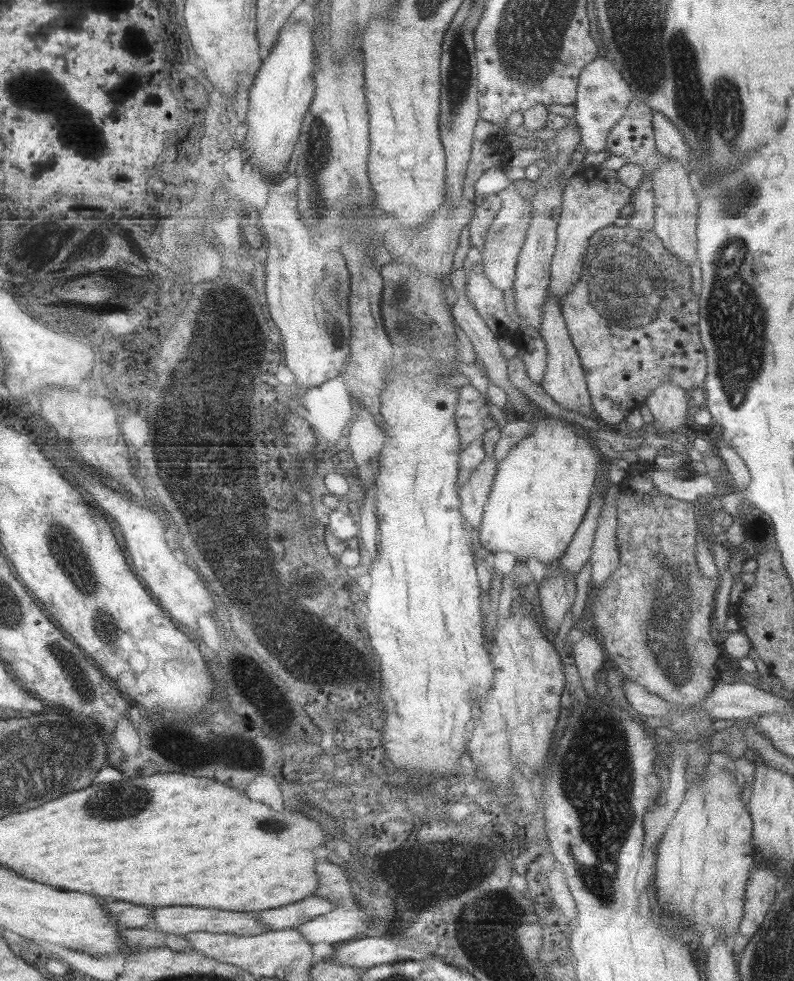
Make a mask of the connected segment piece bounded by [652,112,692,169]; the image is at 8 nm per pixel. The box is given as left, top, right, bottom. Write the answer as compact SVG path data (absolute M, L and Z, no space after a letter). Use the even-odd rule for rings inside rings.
M660 112L652 113L652 129L653 143L659 154L680 160L687 169L692 154L681 133Z

